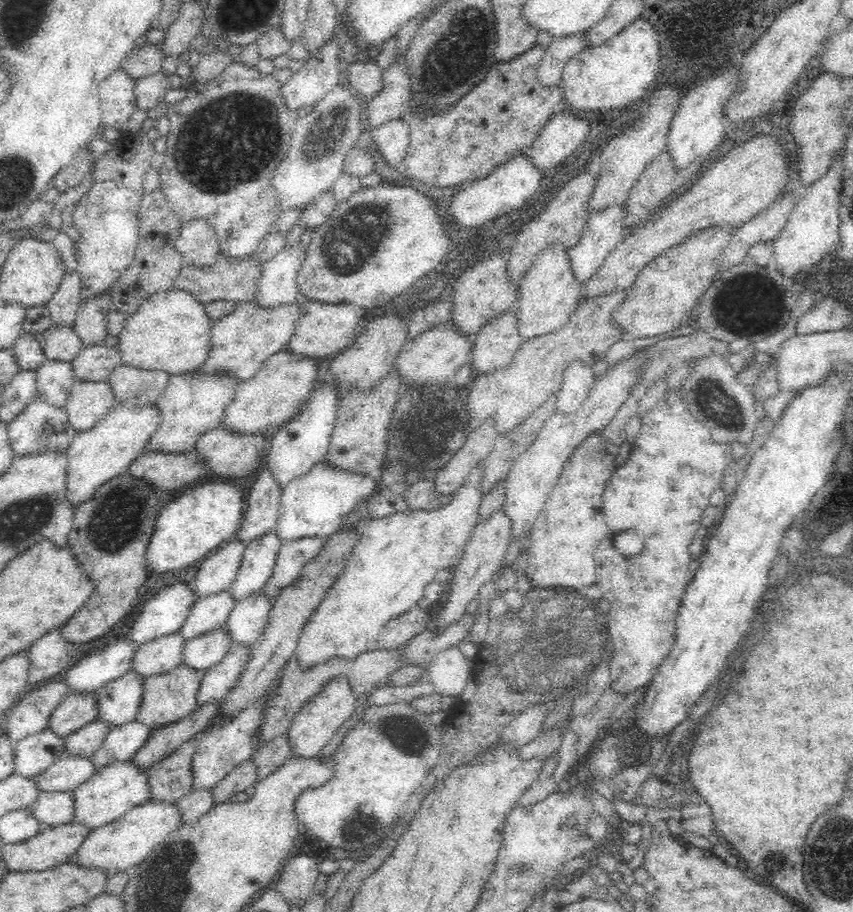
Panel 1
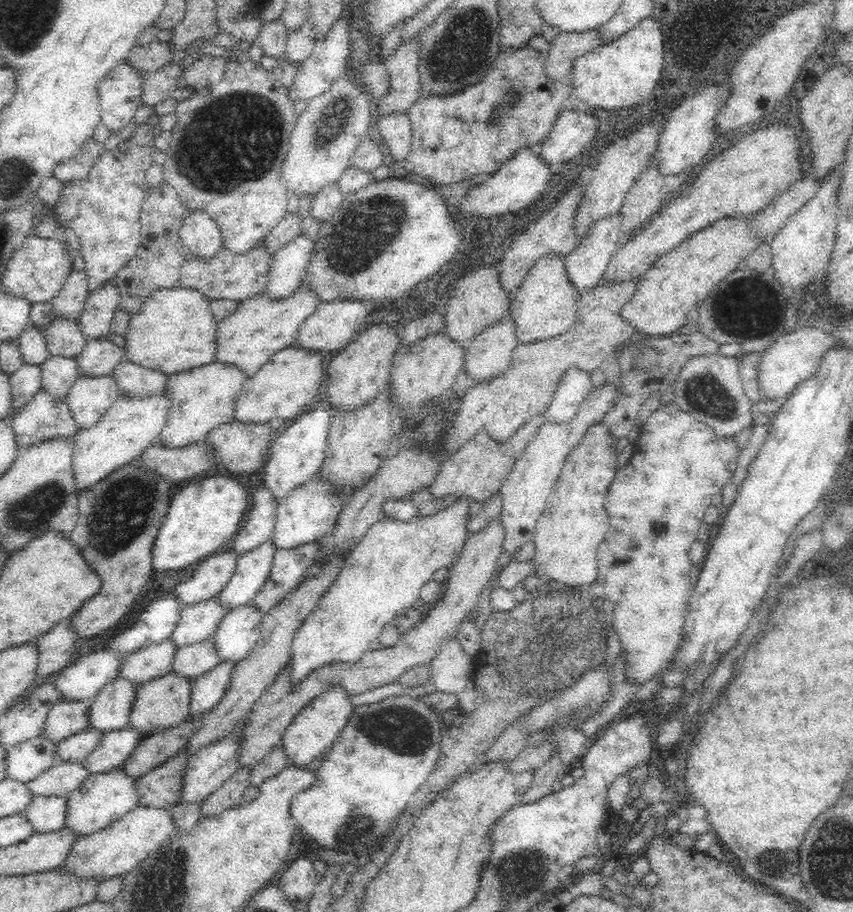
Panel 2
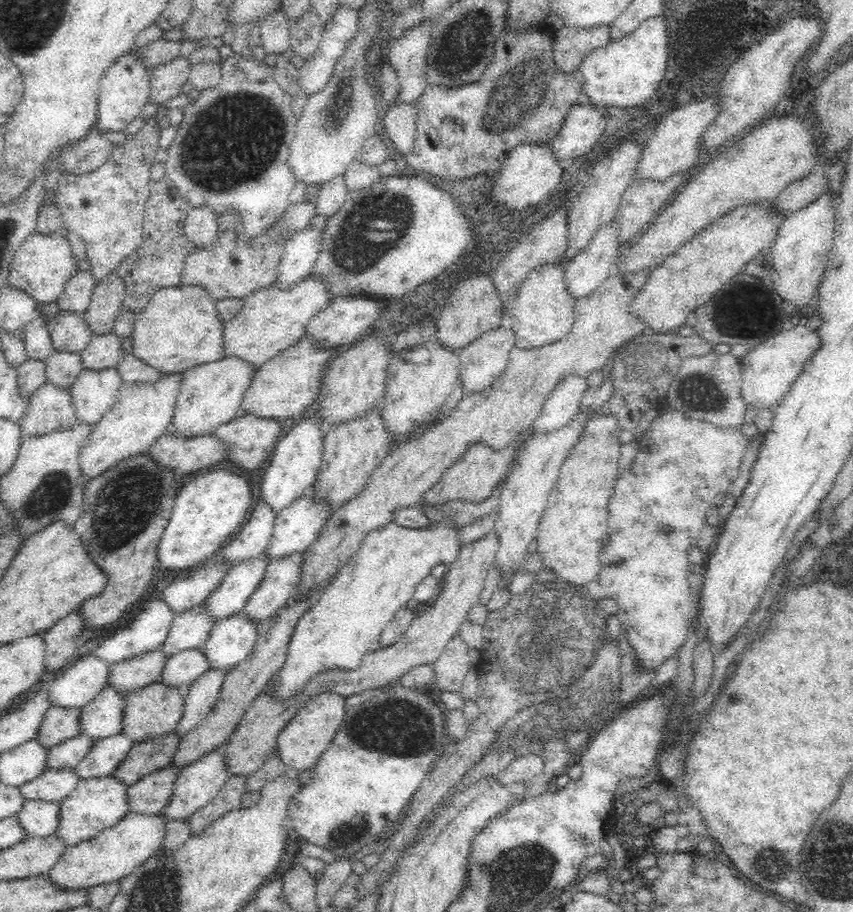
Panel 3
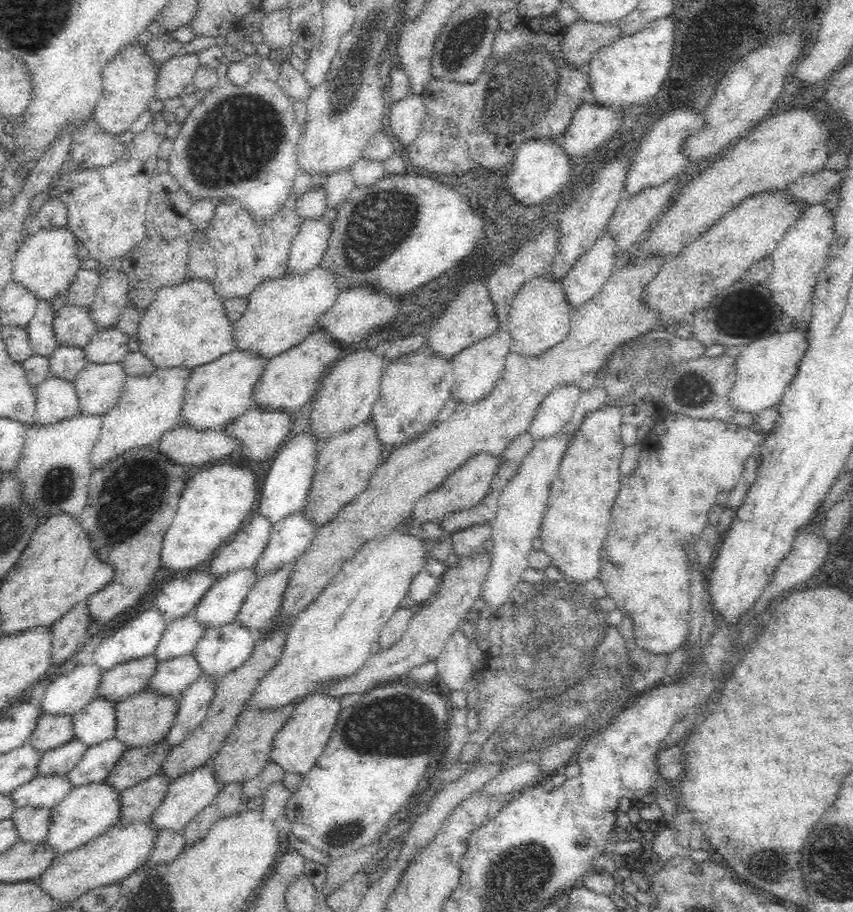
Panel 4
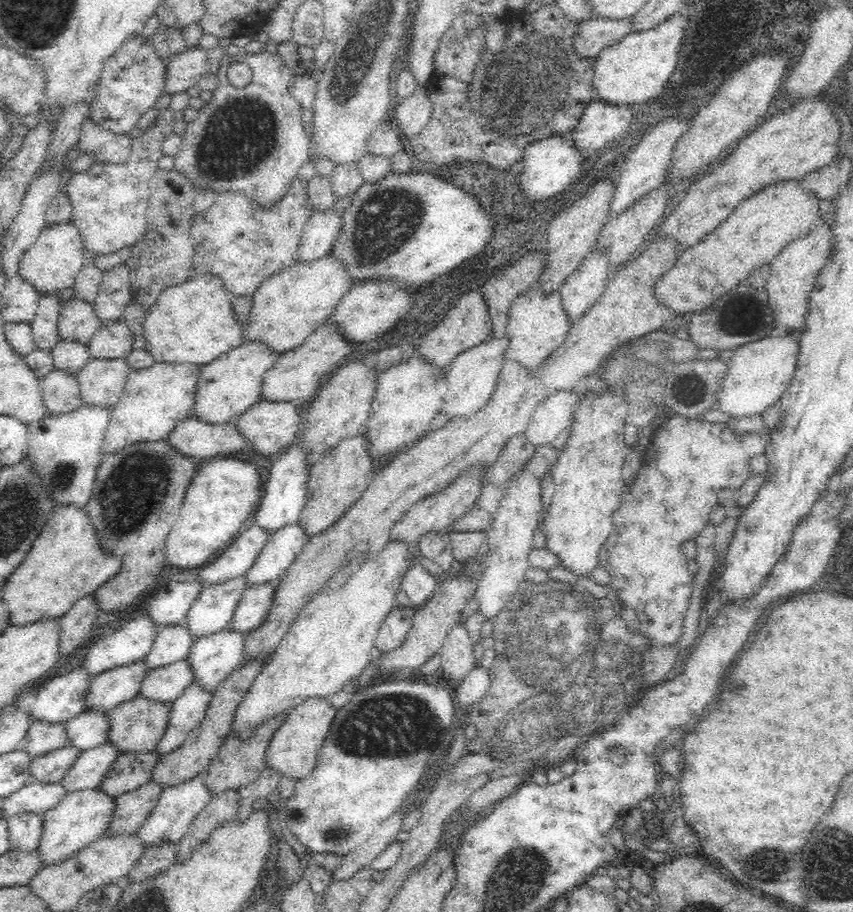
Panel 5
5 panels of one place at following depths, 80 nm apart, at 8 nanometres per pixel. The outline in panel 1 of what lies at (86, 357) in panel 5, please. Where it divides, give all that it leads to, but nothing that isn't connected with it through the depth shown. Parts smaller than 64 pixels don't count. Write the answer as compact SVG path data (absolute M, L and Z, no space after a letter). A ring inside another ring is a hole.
M45 360L36 370L37 396L49 406L65 408L76 380L70 362Z

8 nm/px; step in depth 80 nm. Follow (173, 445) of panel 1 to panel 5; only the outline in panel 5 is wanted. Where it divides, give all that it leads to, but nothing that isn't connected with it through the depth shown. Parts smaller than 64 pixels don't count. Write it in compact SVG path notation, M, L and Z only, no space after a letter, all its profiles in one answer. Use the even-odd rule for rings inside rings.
M242 342L234 350L218 356L208 364L201 365L193 388L193 403L188 415L212 426L233 422L238 415L260 400L263 374L278 356L267 350L265 346L261 346L259 342Z

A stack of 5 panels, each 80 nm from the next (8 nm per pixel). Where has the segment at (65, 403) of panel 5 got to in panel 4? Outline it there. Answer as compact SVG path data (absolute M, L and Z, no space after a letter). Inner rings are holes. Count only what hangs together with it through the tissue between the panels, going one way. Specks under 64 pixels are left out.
M50 375L36 386L35 410L32 422L25 427L51 427L72 420L79 413L76 391L72 382Z

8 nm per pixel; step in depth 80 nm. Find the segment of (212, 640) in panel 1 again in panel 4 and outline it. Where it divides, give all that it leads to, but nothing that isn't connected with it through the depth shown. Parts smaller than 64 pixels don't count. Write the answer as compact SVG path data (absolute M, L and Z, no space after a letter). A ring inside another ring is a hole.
M193 653L184 654L161 662L148 687L162 695L179 696L202 673L198 658Z

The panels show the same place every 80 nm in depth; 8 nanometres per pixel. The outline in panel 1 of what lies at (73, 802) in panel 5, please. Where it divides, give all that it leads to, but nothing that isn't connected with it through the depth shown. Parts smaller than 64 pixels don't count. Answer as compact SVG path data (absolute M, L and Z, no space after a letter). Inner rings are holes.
M134 759L115 760L102 765L86 782L73 791L76 808L72 821L98 828L122 816L127 810L140 806L143 802L153 800L150 789L150 769L140 767Z

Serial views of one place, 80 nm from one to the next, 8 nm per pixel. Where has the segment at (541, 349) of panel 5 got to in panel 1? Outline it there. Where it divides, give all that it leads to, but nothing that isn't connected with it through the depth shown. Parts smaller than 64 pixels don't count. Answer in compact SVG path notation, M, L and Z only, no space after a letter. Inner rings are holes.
M562 241L549 244L539 252L531 267L527 268L518 281L520 294L515 310L518 315L518 331L525 340L556 332L567 323L579 303L582 283L572 269L568 250Z

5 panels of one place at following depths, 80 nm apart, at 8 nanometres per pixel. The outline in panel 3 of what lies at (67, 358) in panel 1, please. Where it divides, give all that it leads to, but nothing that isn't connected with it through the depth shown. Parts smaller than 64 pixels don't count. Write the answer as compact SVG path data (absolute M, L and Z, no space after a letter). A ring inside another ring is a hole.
M59 311L45 325L55 352L82 352L93 337L81 315L74 313Z

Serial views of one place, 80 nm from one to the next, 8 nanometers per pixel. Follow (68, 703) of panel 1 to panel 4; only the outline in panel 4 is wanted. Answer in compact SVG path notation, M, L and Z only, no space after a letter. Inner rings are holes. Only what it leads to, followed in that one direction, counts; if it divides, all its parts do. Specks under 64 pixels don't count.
M43 712L38 718L38 724L28 742L31 742L36 749L43 753L74 739L75 728L72 724L72 716L72 713Z

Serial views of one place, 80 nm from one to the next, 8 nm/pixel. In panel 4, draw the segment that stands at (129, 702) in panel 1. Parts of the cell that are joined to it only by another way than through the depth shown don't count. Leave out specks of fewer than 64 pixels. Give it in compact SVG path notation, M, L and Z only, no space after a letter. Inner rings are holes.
M94 697L90 704L72 716L72 724L75 728L74 738L90 746L114 737L118 728L116 706L118 701L108 697Z

